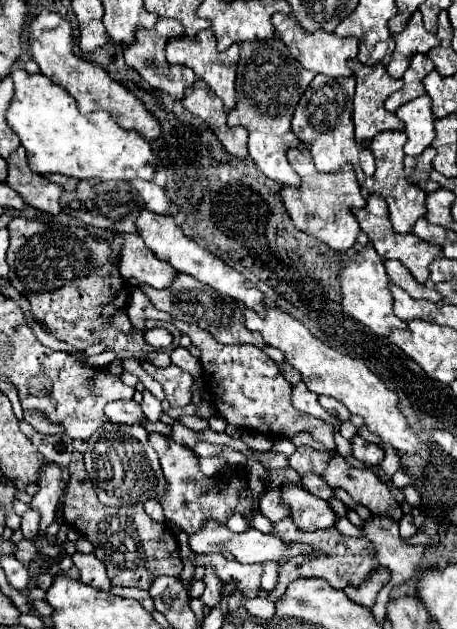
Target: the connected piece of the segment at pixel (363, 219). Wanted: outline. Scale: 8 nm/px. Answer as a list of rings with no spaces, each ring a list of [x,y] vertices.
[[[371,193],[367,197],[367,205],[363,209],[357,209],[353,211],[357,221],[359,221],[359,227],[361,231],[371,239],[371,245],[375,247],[375,251],[379,253],[381,259],[397,259],[403,267],[409,269],[409,273],[419,281],[419,283],[425,283],[429,279],[429,263],[441,253],[441,247],[433,245],[433,243],[425,243],[423,239],[415,237],[415,235],[401,235],[401,233],[395,233],[391,229],[391,223],[389,223],[389,215],[387,215],[387,203],[385,199],[381,199],[381,195],[377,193]]]

